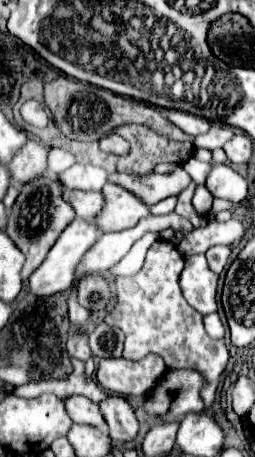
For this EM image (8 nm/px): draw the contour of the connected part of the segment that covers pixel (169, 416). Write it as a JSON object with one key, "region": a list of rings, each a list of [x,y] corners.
{"region":[[[167,370],[165,378],[159,380],[159,384],[153,388],[151,398],[143,404],[145,412],[161,420],[177,420],[189,412],[203,412],[203,400],[199,396],[201,384],[203,384],[201,374],[193,370]]]}

